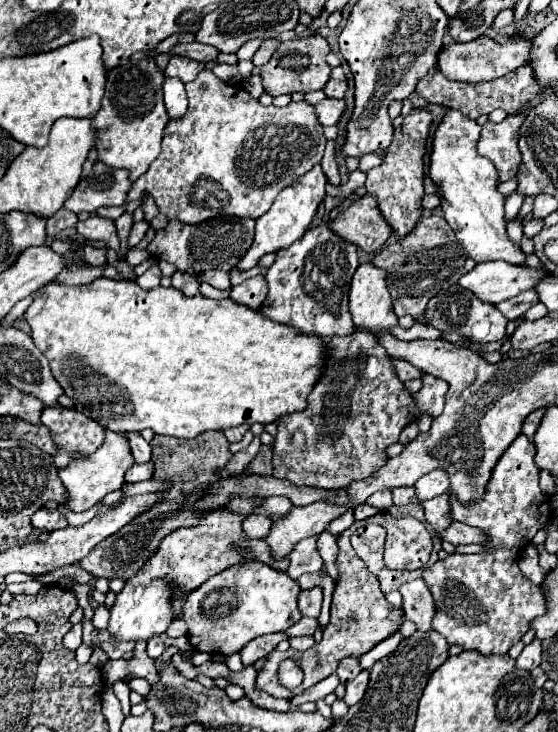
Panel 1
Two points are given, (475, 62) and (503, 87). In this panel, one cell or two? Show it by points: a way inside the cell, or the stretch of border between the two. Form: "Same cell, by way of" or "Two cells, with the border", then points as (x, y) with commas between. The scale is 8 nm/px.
Two cells, with the border (437, 65), (440, 72), (446, 78), (465, 83), (491, 82), (505, 76), (507, 73), (514, 72), (515, 69), (530, 65)

